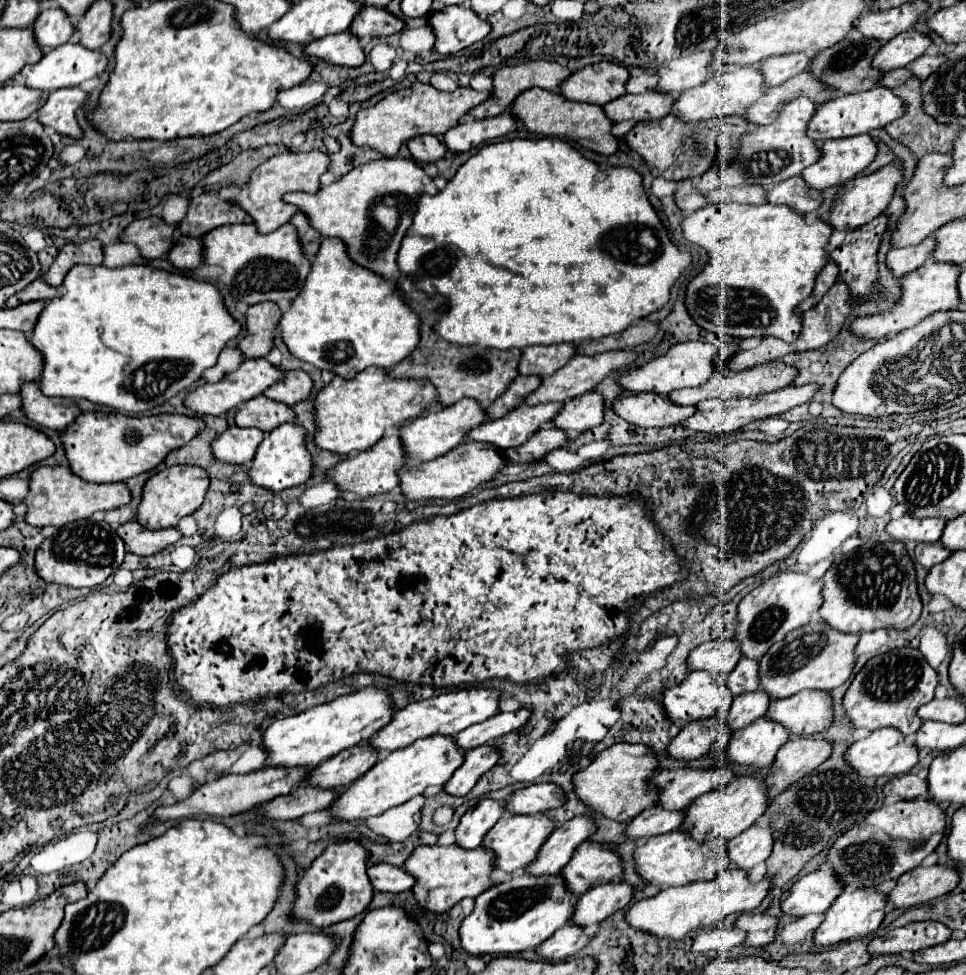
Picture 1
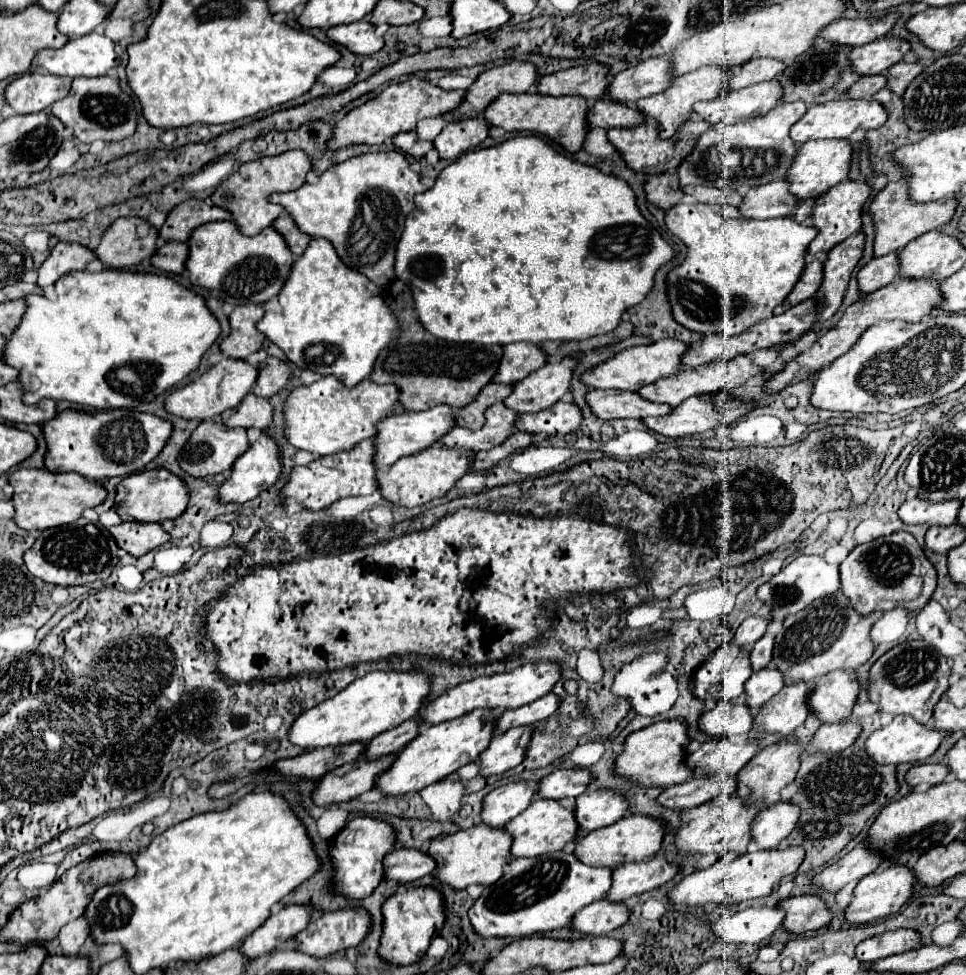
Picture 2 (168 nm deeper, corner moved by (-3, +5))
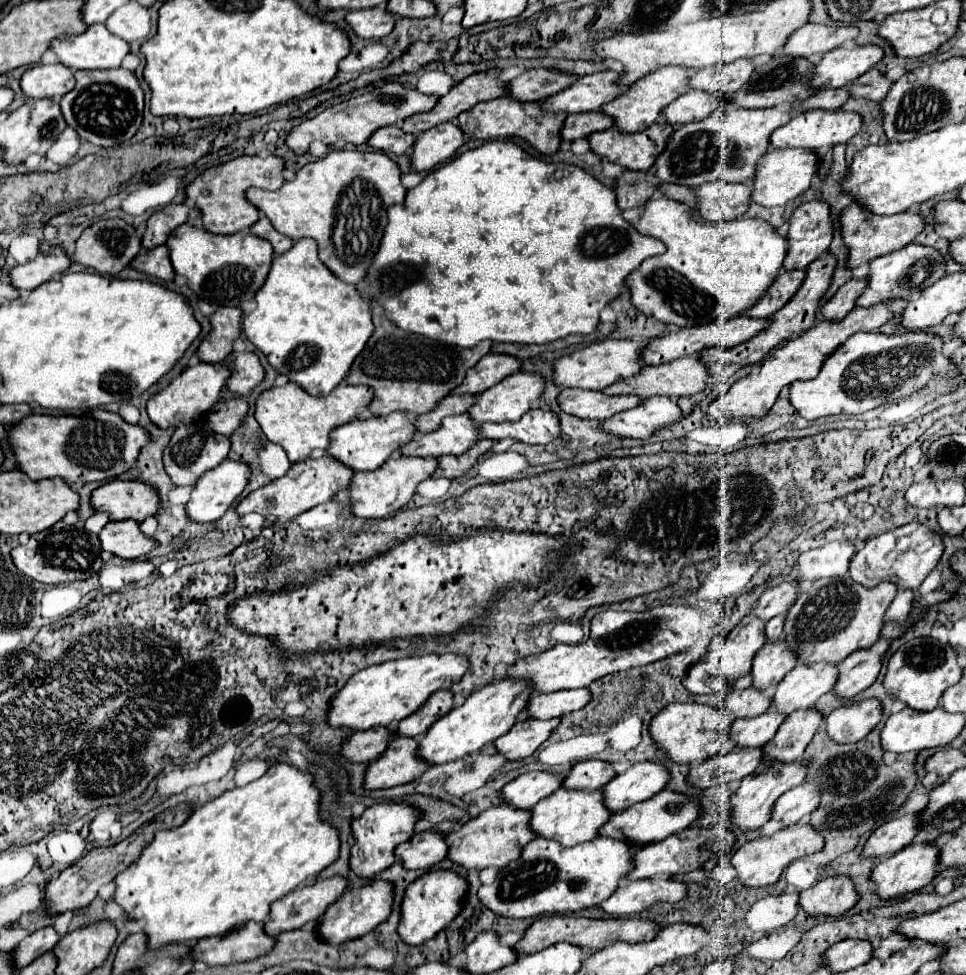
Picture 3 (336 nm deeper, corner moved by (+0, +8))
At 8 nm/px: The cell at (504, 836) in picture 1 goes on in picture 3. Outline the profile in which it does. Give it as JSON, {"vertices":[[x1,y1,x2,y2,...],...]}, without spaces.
{"vertices":[[561,787,553,795,541,799,533,809,531,809,531,827,539,837,555,839,563,843,565,847,573,847,585,841,591,841,599,837,599,829,611,819,613,811,605,807,603,801,603,789,595,791,581,791,581,789,565,789]]}

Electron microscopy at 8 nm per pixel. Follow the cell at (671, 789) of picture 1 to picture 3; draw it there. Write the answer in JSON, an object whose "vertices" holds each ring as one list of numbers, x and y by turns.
{"vertices":[[765,711,751,719,737,719,731,729,731,739,737,747,763,747,769,739,773,739,783,721,785,715,779,715,777,711]]}

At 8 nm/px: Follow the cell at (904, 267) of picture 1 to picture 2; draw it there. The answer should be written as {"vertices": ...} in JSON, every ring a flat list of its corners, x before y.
{"vertices":[[898,252,884,254,880,258,874,258,870,264,866,264,858,272,858,282,862,292,874,292,878,288,884,288,886,284,898,280]]}

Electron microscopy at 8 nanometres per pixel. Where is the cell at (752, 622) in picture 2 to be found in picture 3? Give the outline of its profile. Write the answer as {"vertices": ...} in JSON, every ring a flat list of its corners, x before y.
{"vertices":[[787,579,771,589,767,589,759,601,757,601,757,609,753,611,755,615,759,615,759,619,769,621,775,615,787,613,787,609,791,607,791,603,795,603,795,595,801,591,801,585,795,583,795,579]]}

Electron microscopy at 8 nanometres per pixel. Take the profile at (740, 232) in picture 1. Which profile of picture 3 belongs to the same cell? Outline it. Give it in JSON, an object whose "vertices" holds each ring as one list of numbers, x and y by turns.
{"vertices":[[663,195,647,199,641,219,631,221,631,225,635,227,635,231,659,239,667,247,663,255,645,259,631,275,627,275,625,283,631,291,631,303,647,317,655,317,663,323,671,323,677,327,695,327,711,323,715,319,725,321,753,307,755,301,763,295,763,291,767,291,767,287,777,277,787,253,787,239,779,237,773,227,763,219,745,217,735,221,709,223,699,219,691,207]]}

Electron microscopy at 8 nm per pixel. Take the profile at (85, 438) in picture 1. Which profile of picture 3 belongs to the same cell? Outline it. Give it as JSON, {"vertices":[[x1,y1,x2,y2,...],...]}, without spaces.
{"vertices":[[91,409,83,415,29,415,9,431,9,447,17,467,35,481,63,479,69,485,105,481,125,473,137,459,149,433,139,425,125,423,117,413]]}

